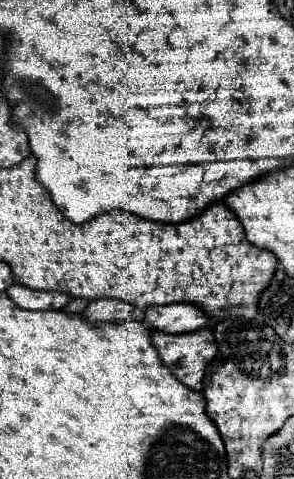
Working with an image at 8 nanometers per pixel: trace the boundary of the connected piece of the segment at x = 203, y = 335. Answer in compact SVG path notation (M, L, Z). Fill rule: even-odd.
M208 326L186 334L162 334L154 330L152 344L182 384L202 392L204 368L218 356L218 346Z

